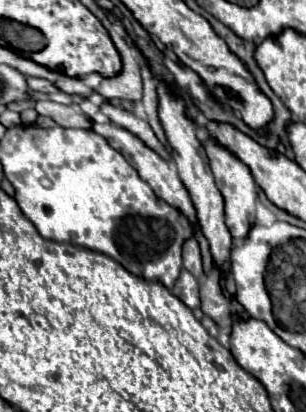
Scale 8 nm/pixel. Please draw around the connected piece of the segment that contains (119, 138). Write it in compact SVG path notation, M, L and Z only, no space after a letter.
M90 120L90 124L92 124L92 130L94 130L96 134L104 136L104 138L108 140L108 144L110 144L112 148L116 148L116 152L120 152L120 154L128 160L128 164L132 164L132 168L136 168L138 176L140 176L144 182L148 182L148 184L152 186L152 190L156 192L156 196L160 196L160 198L162 198L164 202L168 202L170 206L178 208L182 214L186 214L186 216L196 224L196 210L194 210L194 206L192 206L192 200L190 200L190 196L188 196L188 190L184 188L182 180L178 178L176 168L172 168L170 162L166 162L162 156L158 156L152 148L148 148L136 134L128 132L126 128L120 128L120 126L116 126L116 124L112 124L112 122L98 124L98 122L94 122L94 120Z

